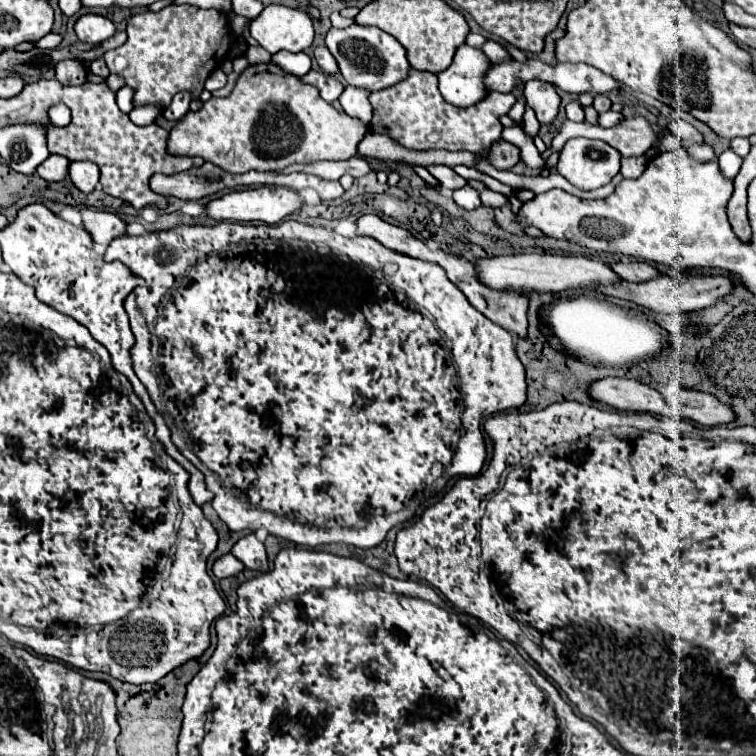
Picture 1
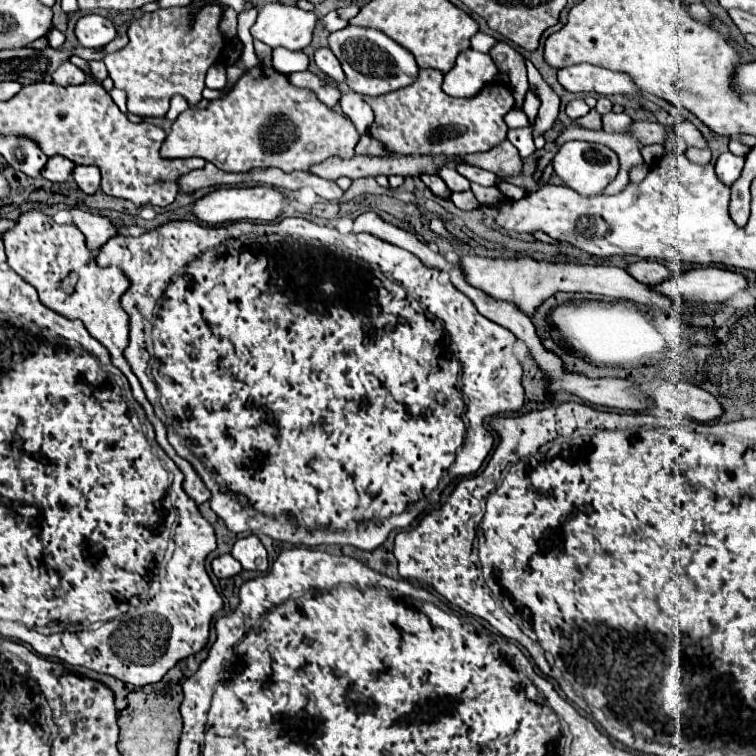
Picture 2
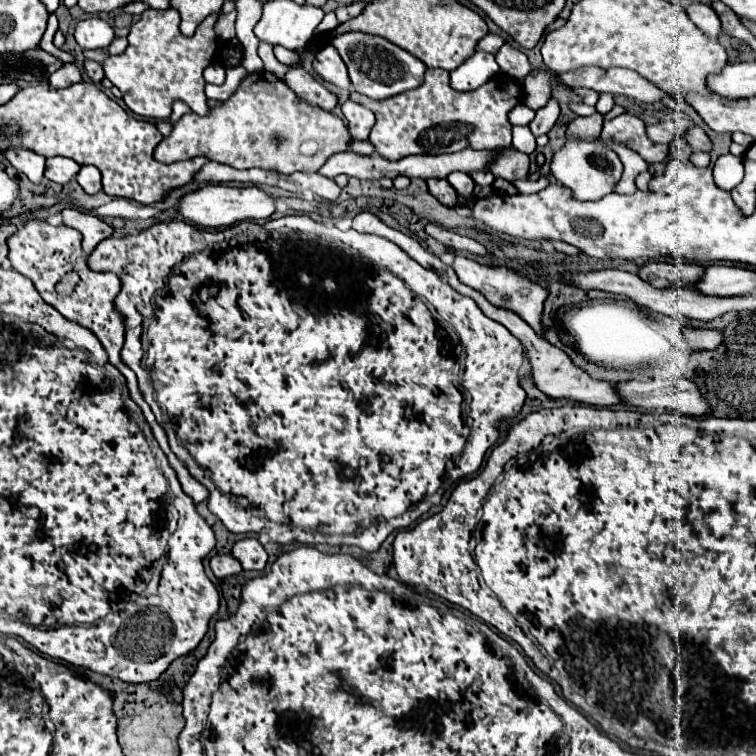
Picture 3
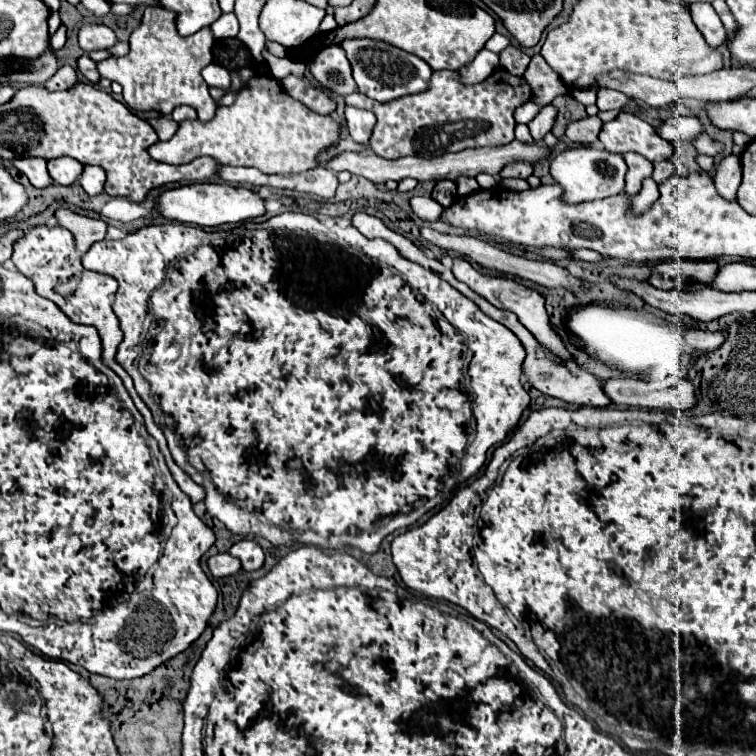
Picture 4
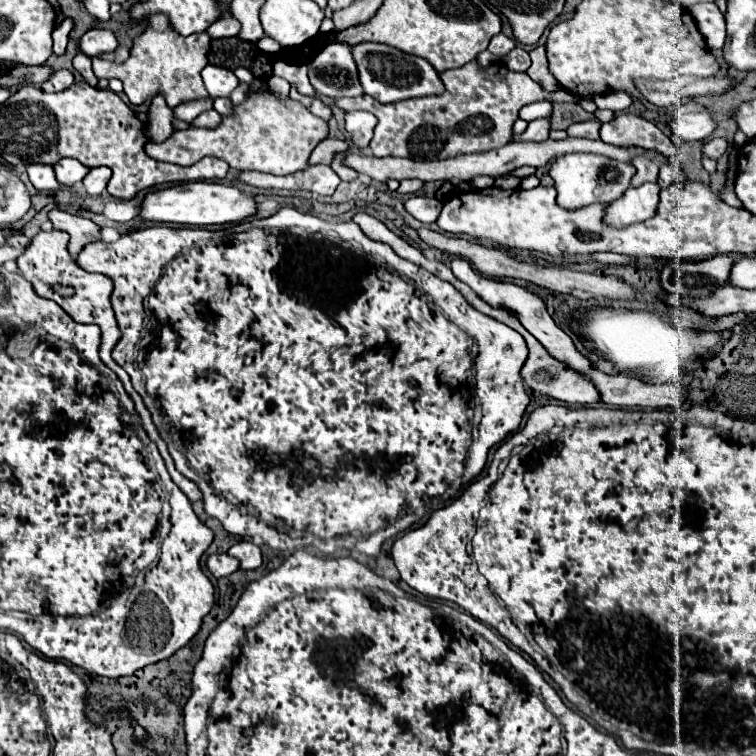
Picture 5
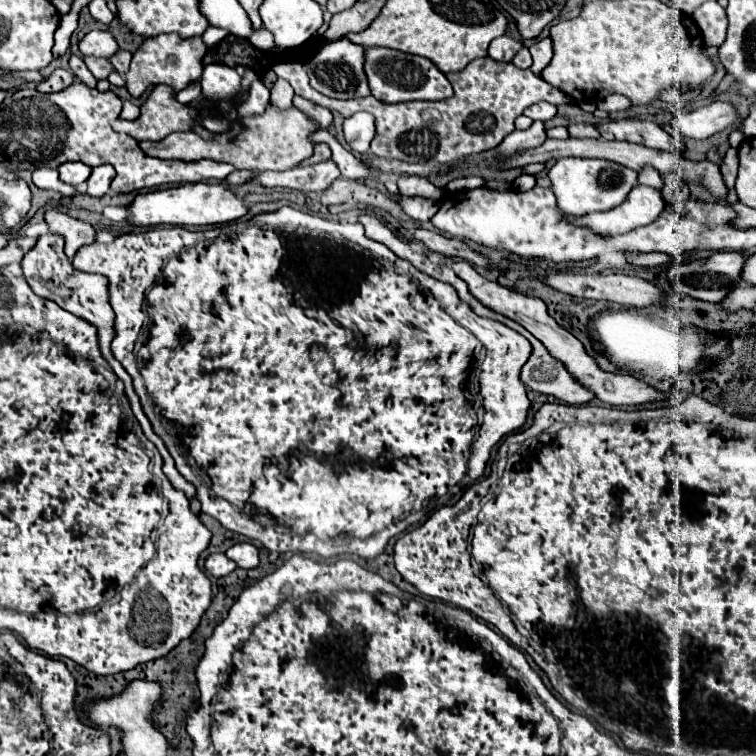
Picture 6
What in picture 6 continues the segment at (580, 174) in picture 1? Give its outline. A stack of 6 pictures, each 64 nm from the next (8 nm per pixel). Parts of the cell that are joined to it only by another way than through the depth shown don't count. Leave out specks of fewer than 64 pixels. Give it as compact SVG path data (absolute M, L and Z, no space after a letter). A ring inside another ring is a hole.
M560 158L548 172L552 180L552 192L556 194L558 206L562 212L570 216L584 216L598 210L614 208L628 196L628 192L636 186L638 172L626 168L622 164L600 160L600 158Z

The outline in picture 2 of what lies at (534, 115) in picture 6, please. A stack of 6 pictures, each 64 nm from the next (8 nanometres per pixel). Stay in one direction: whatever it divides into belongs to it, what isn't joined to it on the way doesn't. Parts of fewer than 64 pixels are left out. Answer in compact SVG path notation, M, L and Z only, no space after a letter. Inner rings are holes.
M510 110L506 116L504 116L504 122L508 128L516 128L516 126L528 126L528 118L522 110Z

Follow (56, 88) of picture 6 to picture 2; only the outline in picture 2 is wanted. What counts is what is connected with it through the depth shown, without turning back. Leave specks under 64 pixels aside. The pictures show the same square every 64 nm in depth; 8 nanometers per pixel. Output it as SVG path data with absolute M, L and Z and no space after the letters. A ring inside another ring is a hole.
M64 62L62 66L58 66L58 70L52 74L52 78L54 78L54 84L60 84L60 86L72 86L72 84L86 82L84 72L78 66L74 66L72 62Z

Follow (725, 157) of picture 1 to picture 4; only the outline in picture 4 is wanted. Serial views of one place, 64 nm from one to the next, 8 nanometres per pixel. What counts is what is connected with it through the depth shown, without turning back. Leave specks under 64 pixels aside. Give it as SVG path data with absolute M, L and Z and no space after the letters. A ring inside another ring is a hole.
M734 154L722 158L722 162L716 166L714 182L716 182L716 186L718 186L720 196L724 196L726 200L734 200L736 188L738 188L740 182L742 182L740 158L734 156Z

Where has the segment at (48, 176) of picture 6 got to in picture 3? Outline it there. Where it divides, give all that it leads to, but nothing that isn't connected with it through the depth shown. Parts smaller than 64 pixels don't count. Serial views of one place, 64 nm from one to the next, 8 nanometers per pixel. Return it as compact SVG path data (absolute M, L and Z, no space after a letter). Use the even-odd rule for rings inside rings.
M8 146L4 148L2 152L6 156L6 160L18 170L18 172L24 172L32 182L42 182L44 178L44 162L46 158L32 152L30 148L24 148L24 146Z

